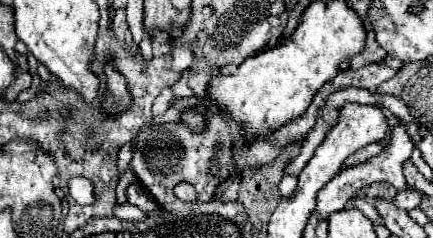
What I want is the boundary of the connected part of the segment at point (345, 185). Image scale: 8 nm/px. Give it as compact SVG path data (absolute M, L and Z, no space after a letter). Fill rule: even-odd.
M396 125L394 131L392 131L392 139L388 143L388 147L378 155L378 157L372 157L370 161L362 163L362 165L356 165L356 167L350 167L350 169L342 169L324 189L320 189L320 193L316 195L316 215L320 219L326 219L330 213L334 211L340 211L348 205L348 199L362 187L374 183L374 181L388 181L390 185L394 185L398 191L406 191L408 189L408 183L404 179L404 173L402 173L402 163L406 159L410 159L410 153L412 153L414 145L404 129L404 125Z

